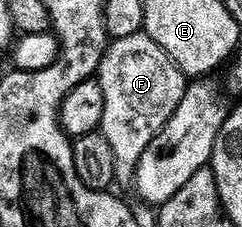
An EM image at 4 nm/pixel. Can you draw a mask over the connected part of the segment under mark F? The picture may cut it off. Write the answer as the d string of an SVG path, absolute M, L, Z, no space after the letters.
M142 32L135 36L119 38L108 43L101 62L99 81L106 108L99 132L111 146L115 160L117 182L132 183L137 165L147 148L157 138L159 127L165 126L179 108L187 89L187 75Z

